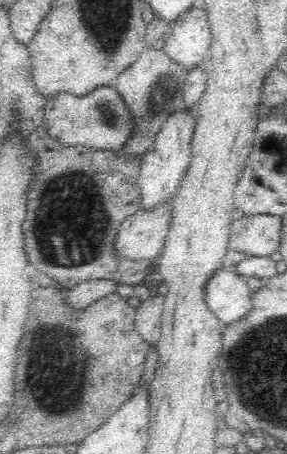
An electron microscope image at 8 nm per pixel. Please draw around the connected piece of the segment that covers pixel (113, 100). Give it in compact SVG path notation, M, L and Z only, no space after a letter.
M101 86L86 96L60 93L46 100L44 126L48 134L55 136L63 145L81 145L93 149L119 149L133 131L131 114L121 96L113 87Z

